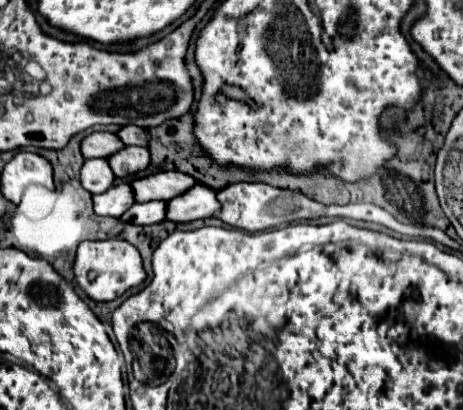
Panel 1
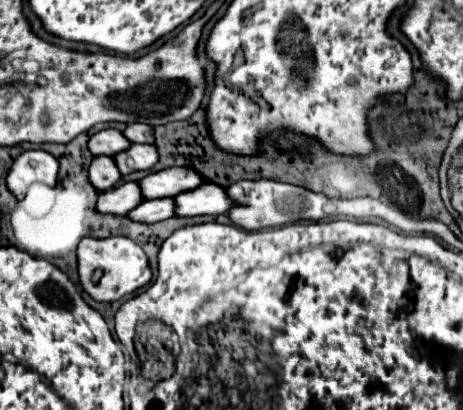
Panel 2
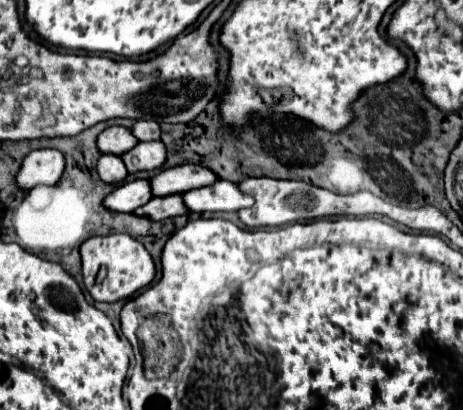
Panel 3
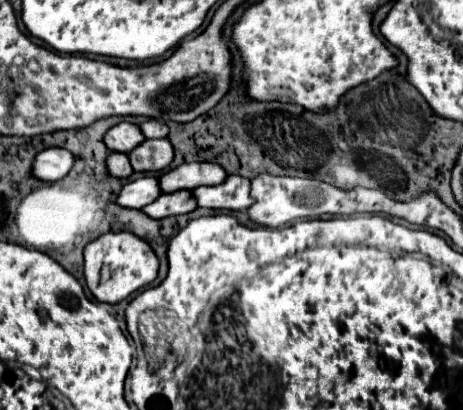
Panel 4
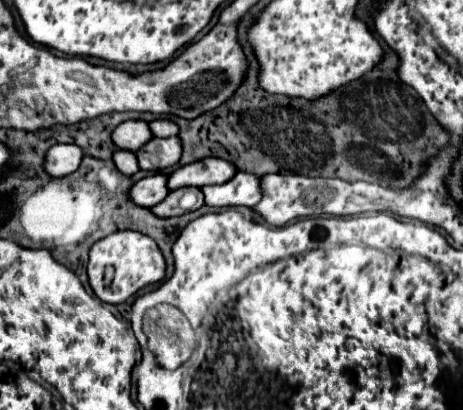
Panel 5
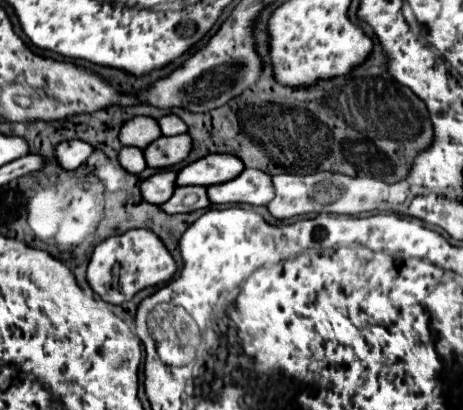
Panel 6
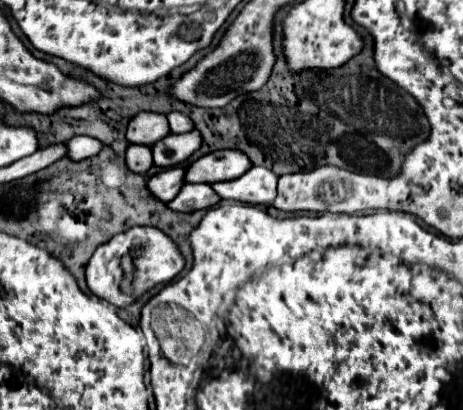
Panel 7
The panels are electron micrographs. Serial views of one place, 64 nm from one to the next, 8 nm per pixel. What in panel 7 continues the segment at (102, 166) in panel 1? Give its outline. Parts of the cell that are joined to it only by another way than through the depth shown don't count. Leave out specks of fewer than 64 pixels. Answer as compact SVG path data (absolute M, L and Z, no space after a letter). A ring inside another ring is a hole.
M130 144L126 150L126 164L132 172L146 174L152 168L152 148L146 144Z

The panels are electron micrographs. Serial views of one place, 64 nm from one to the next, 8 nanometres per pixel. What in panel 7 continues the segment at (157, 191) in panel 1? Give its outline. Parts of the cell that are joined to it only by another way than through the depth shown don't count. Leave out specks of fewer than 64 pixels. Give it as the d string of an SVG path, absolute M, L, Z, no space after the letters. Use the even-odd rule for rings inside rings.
M236 148L218 150L192 162L186 170L186 182L214 184L222 180L236 180L248 172L248 168L252 168L252 160L244 156L244 152Z

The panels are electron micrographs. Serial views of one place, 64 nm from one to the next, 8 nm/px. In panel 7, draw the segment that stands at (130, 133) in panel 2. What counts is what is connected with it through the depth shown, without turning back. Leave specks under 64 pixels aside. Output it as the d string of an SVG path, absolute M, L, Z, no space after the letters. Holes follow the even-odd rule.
M170 112L168 114L168 122L174 134L184 134L184 132L192 132L194 130L194 122L190 116L182 114L182 112Z

